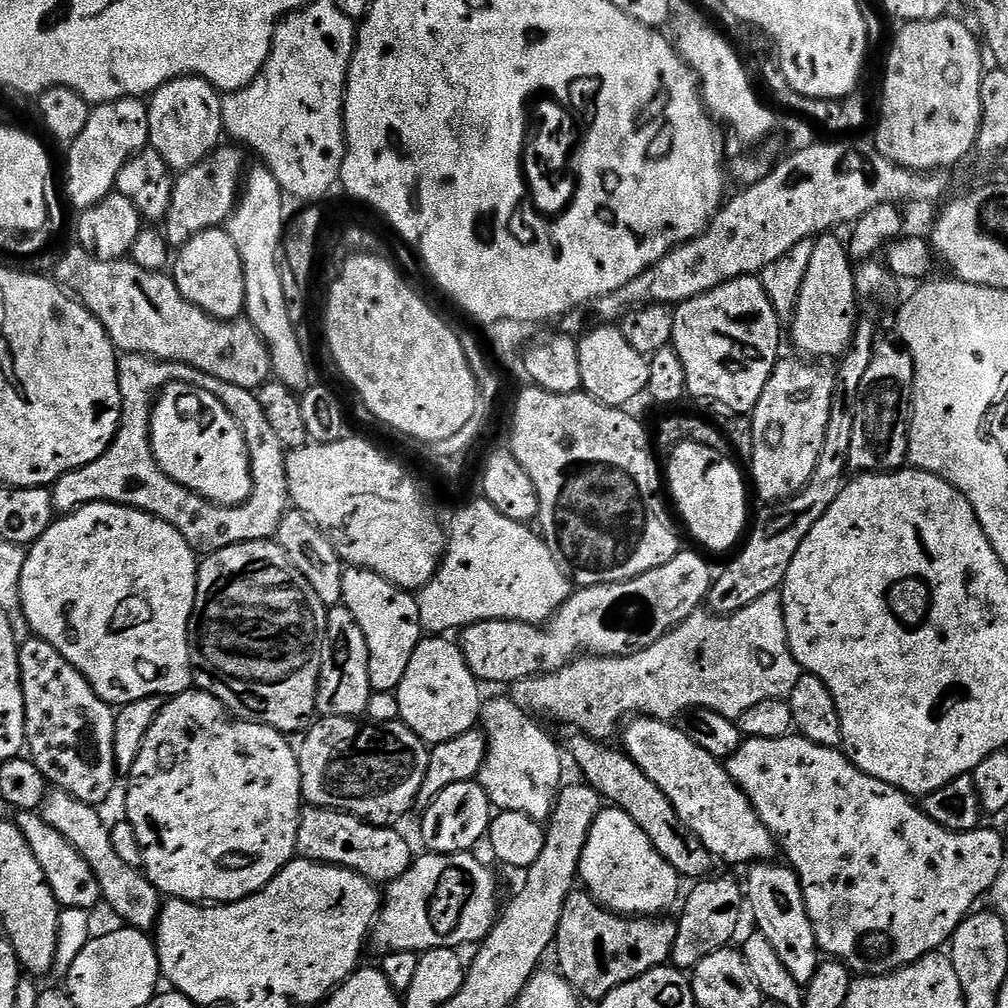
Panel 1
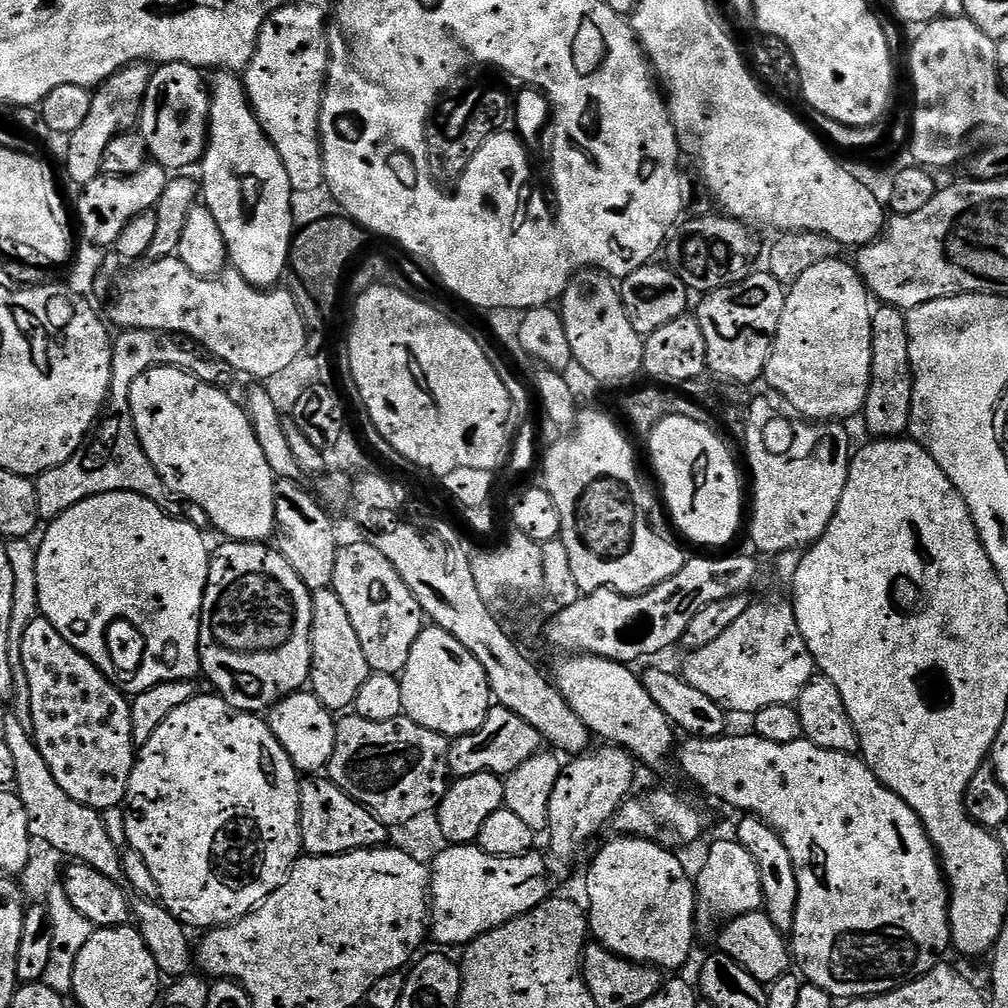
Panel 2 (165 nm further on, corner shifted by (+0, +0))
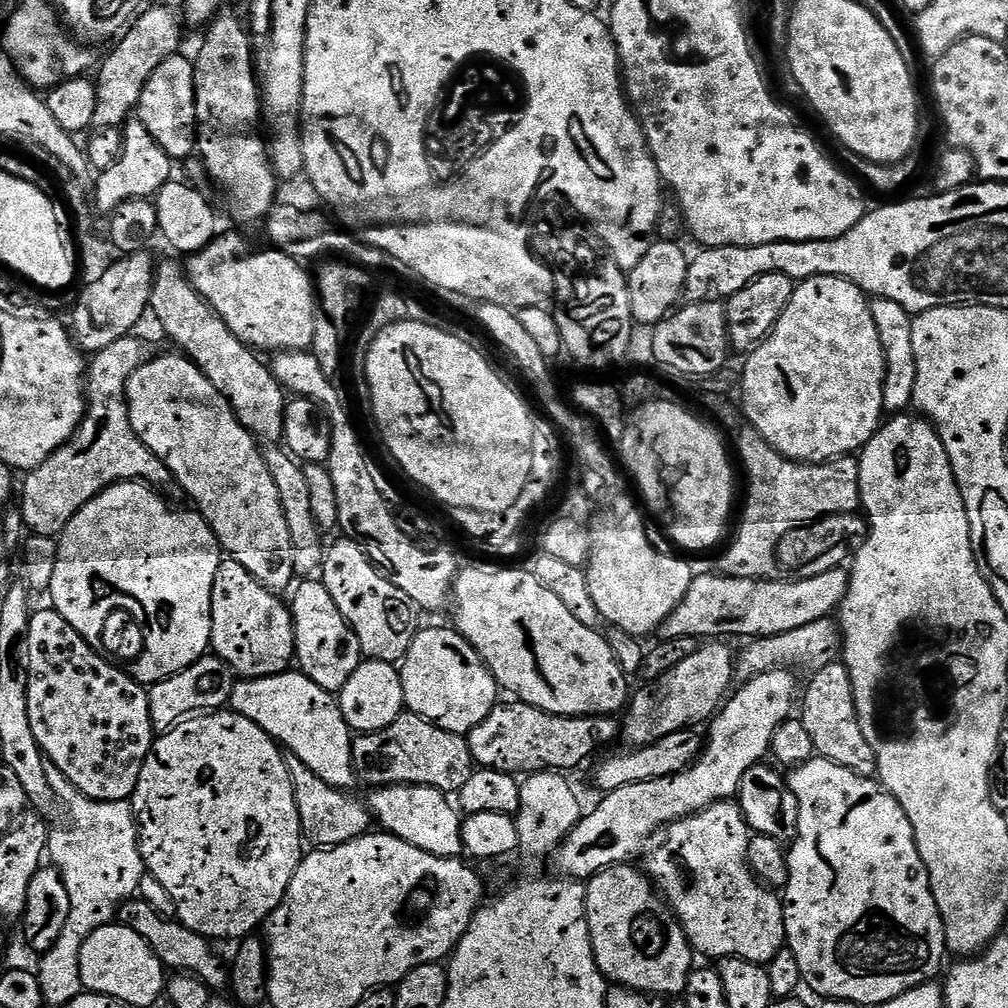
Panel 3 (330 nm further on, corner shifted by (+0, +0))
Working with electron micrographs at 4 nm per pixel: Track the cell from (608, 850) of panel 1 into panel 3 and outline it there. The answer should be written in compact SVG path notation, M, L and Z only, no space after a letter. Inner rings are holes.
M632 867L606 868L587 881L584 897L596 965L613 985L632 988L635 992L655 994L660 998L679 997L686 986L688 976L694 971L692 946L684 936L676 917L654 891L653 881L649 880L641 869L639 872Z

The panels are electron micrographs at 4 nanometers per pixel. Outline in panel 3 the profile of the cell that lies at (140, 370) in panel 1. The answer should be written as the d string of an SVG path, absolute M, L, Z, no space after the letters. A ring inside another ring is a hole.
M129 334L118 338L118 342L110 342L106 350L95 353L91 357L86 368L84 421L80 423L79 430L68 443L61 446L54 454L50 454L50 458L46 458L42 466L33 468L23 477L24 497L18 501L18 507L24 515L25 526L31 535L59 537L64 527L72 521L73 514L112 484L143 482L149 486L160 486L164 479L166 481L169 479L167 466L138 438L128 417L128 380L134 374L134 370L147 364L153 355L154 349L150 345L143 344L136 334Z

